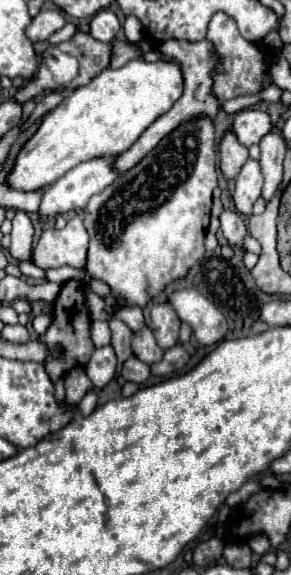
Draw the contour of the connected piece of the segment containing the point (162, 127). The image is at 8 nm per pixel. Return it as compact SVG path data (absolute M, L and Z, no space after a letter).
M170 39L160 43L159 51L168 57L171 56L181 65L181 73L183 73L183 95L173 103L173 107L171 107L167 113L163 113L161 117L157 117L157 119L143 131L143 135L133 143L131 149L127 149L125 153L121 153L121 155L113 161L113 169L115 169L119 175L123 175L123 173L129 171L131 167L135 167L135 165L137 165L165 135L169 135L179 123L185 123L185 121L189 121L189 119L193 119L193 117L201 117L201 115L213 119L213 117L217 115L217 111L219 111L219 101L217 101L217 97L213 95L213 91L211 91L211 87L213 87L211 71L213 71L215 61L217 61L211 43L209 43L207 39L197 41L197 43Z

